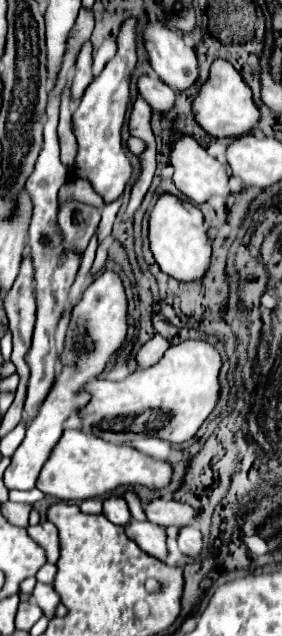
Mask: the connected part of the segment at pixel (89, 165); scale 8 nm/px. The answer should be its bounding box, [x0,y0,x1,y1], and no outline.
[70,20,136,204]

